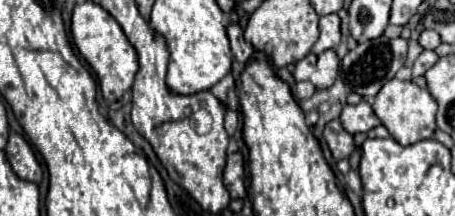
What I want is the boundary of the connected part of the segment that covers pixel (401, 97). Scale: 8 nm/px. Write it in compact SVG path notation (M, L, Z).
M397 78L389 80L375 96L373 110L375 110L377 118L381 120L381 124L389 130L389 134L403 146L433 138L433 134L437 130L437 124L435 124L437 102L425 88L419 88L417 84L413 84L409 80L405 80L405 82L397 80Z

